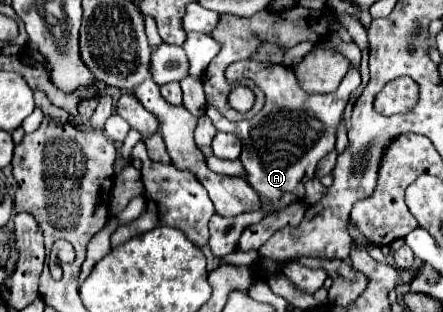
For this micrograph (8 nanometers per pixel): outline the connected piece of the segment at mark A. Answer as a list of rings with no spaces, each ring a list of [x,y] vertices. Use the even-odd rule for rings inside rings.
[[[236,61],[226,69],[228,81],[238,77],[250,77],[266,93],[266,105],[250,121],[230,123],[216,109],[208,109],[206,115],[214,127],[234,131],[242,139],[240,161],[246,169],[246,181],[258,191],[262,199],[274,203],[274,209],[286,207],[288,203],[304,199],[304,183],[314,177],[314,169],[322,157],[334,149],[336,129],[342,123],[342,113],[350,93],[360,85],[360,71],[350,65],[348,73],[340,81],[338,89],[326,95],[304,93],[294,77],[294,71],[284,65],[260,65],[260,61]],[[218,121],[224,123],[218,127]]]

